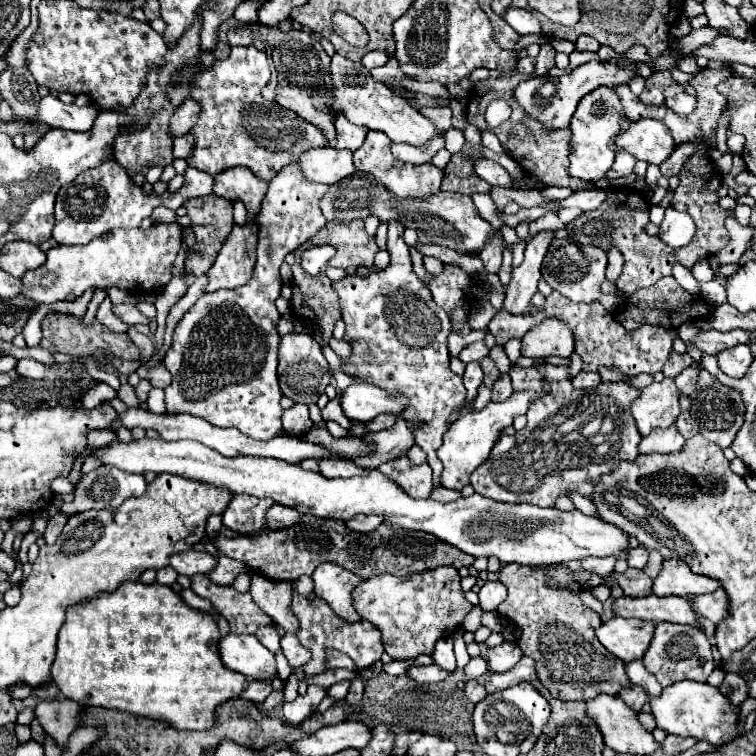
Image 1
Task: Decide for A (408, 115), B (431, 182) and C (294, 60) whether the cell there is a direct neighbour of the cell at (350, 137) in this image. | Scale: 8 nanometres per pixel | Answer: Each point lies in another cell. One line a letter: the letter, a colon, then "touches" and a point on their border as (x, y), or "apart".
A: touches (352, 121)
B: touches (363, 142)
C: touches (335, 129)

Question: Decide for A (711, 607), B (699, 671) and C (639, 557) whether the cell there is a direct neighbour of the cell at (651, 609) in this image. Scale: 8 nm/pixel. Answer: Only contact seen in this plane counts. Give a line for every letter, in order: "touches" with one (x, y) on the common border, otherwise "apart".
A: touches (690, 605)
B: touches (679, 623)
C: apart

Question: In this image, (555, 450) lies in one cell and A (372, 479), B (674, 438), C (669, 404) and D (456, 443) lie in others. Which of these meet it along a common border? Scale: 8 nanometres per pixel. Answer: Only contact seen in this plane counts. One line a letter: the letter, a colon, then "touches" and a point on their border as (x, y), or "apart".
A: touches (513, 502)
B: touches (638, 445)
C: touches (632, 417)
D: touches (531, 400)

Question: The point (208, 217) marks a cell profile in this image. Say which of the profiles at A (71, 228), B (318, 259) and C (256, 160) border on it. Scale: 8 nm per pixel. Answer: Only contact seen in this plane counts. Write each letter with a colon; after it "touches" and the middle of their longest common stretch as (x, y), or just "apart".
A: touches (197, 197)
B: apart
C: apart

